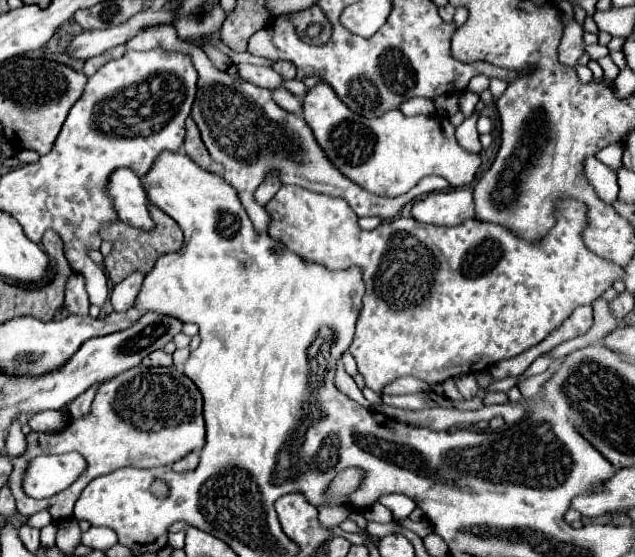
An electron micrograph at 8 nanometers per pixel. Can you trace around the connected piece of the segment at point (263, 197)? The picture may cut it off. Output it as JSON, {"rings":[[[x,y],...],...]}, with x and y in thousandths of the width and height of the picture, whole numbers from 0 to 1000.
{"rings":[[[427,314],[427,318],[420,318],[417,321],[417,329],[414,332],[408,332],[408,339],[402,343],[402,361],[408,364],[408,368],[420,368],[424,364],[424,357],[439,343],[439,336],[443,336],[443,329],[439,329],[439,321],[433,318],[433,314]]]}

